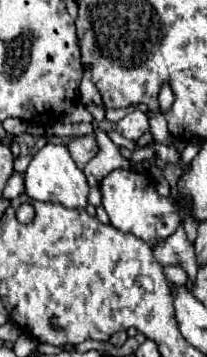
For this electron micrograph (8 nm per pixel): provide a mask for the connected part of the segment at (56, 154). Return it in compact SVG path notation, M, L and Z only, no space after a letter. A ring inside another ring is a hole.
M46 144L30 160L24 174L24 192L38 202L58 202L66 208L84 208L88 198L88 182L82 170L74 164L64 144Z

